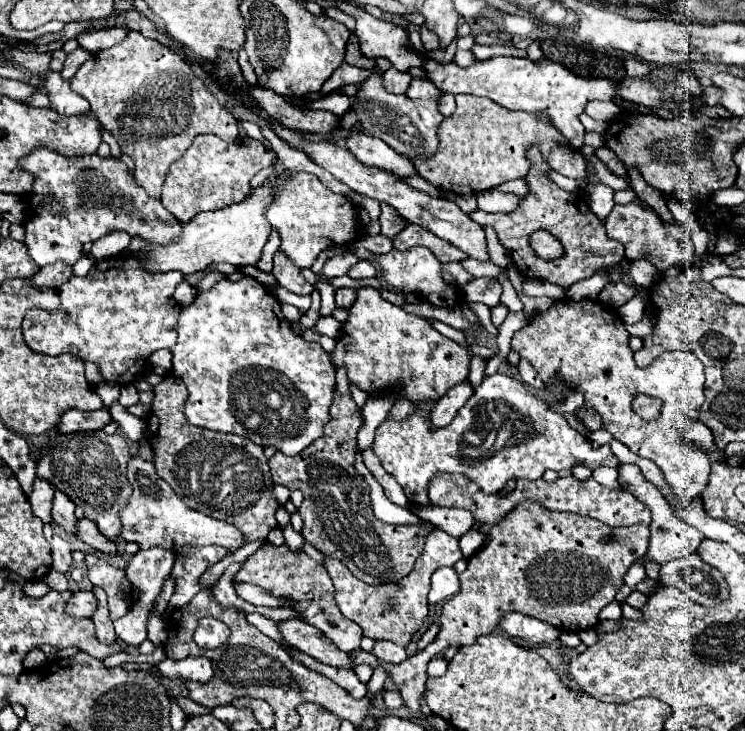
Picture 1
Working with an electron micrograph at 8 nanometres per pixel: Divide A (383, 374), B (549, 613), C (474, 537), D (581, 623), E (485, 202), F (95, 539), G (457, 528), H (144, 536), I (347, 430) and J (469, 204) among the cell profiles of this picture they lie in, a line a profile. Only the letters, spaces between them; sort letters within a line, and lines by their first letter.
A
B D
C
E
F
G
H
I
J

